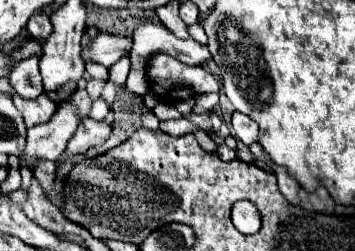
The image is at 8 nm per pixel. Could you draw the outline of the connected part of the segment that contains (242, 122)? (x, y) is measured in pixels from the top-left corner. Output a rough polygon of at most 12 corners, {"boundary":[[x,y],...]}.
{"boundary":[[234,111],[232,129],[236,139],[252,145],[260,135],[258,123]]}

